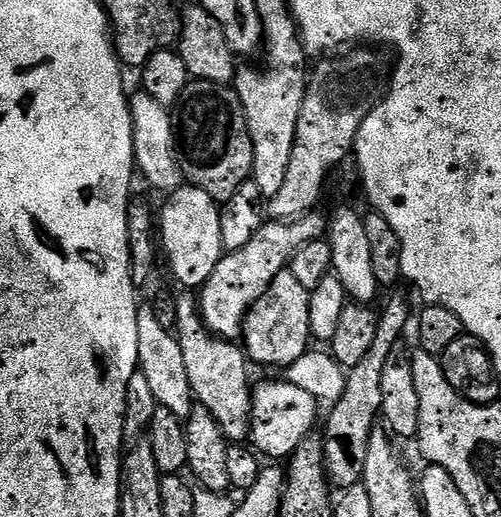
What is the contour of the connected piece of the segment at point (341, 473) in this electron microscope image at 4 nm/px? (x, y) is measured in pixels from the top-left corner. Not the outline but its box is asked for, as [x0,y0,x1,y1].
[321,297,411,491]

